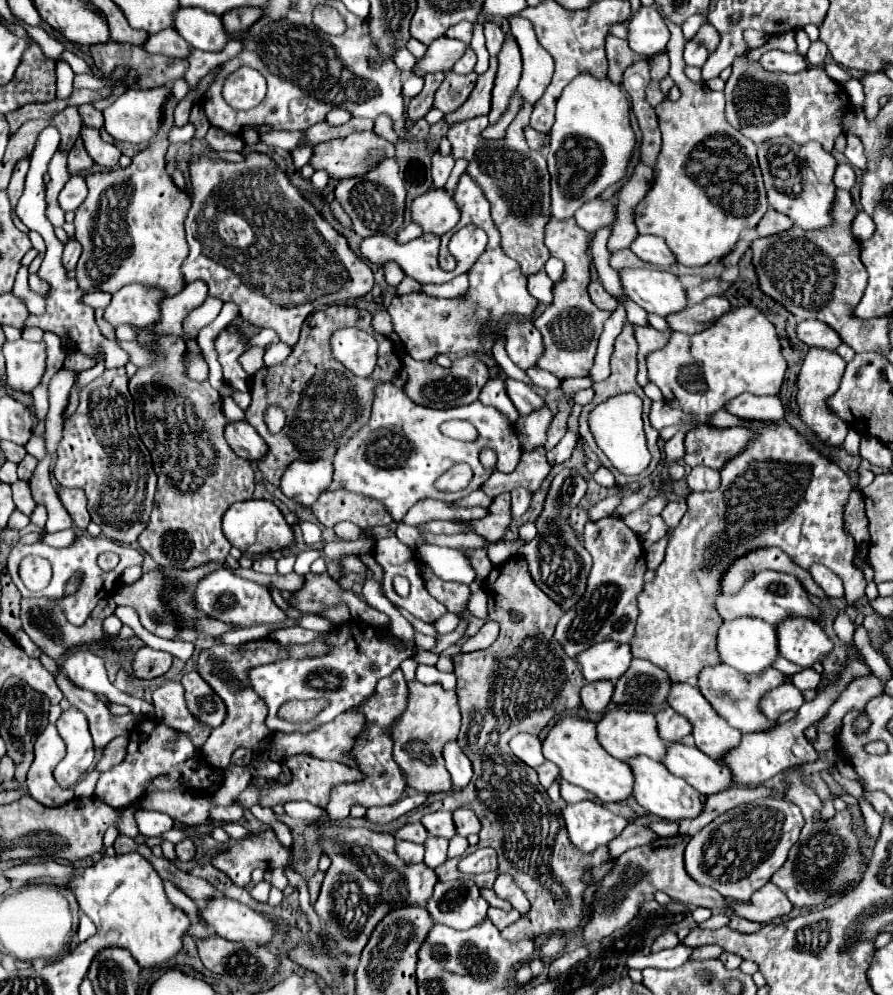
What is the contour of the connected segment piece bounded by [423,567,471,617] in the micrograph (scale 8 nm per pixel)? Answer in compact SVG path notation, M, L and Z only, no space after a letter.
M425 567L425 585L427 585L427 591L439 601L443 603L451 613L455 613L457 617L461 617L461 613L465 611L467 607L467 601L469 601L469 585L463 585L463 583L447 583L447 581L441 581L437 579L429 567Z

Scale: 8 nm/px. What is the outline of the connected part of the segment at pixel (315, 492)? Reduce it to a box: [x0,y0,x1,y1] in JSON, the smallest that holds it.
[279,459,333,507]

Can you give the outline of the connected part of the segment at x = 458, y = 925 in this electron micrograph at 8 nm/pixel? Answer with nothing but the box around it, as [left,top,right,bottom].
[425,879,489,929]

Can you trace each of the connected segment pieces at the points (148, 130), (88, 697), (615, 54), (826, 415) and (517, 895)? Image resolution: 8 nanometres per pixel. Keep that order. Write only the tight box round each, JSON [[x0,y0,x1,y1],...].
[[103,87,171,143],[55,665,139,747],[605,35,643,83],[795,349,849,447],[493,873,529,915]]

